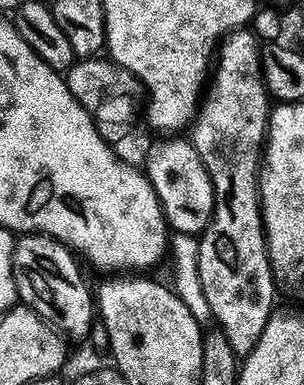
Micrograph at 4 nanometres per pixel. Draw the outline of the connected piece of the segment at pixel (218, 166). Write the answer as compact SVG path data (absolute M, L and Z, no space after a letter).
M252 29L237 30L229 35L219 47L219 53L215 58L215 69L211 74L211 81L207 86L207 93L198 109L197 117L191 127L191 141L193 146L199 152L207 172L211 176L211 184L215 188L215 212L211 224L206 228L205 233L200 235L199 241L199 278L202 280L203 292L206 293L207 301L211 306L213 313L213 322L219 327L220 333L224 334L227 341L230 342L238 359L244 360L255 351L256 345L259 344L260 337L263 336L264 329L267 328L269 318L275 313L273 301L279 298L277 283L273 280L273 269L269 263L269 249L265 243L265 225L261 215L261 188L259 179L261 176L261 167L263 165L263 155L265 144L269 137L269 116L271 113L271 95L269 87L265 84L265 75L261 73L261 55L263 53L262 43L259 41Z

